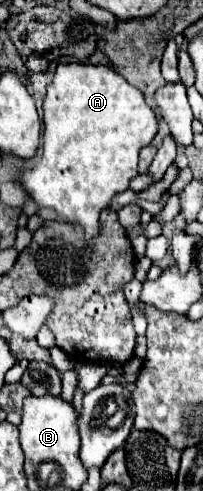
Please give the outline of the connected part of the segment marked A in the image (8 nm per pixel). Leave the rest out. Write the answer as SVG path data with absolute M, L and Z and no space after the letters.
M58 64L52 82L44 96L44 154L40 164L22 174L22 186L40 208L54 208L58 220L80 224L86 232L86 242L98 234L98 216L110 206L112 198L130 188L130 180L138 176L140 148L148 146L158 132L154 110L146 104L138 88L118 76L108 66L92 64Z

